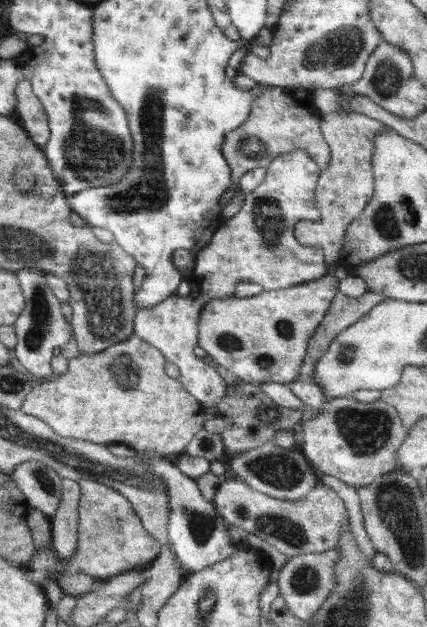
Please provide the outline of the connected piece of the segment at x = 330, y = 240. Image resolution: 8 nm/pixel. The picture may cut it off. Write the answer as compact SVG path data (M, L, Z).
M362 113L324 114L319 122L322 136L330 146L330 163L322 169L315 187L317 208L321 219L308 229L296 229L294 236L302 245L314 245L322 249L326 268L338 265L346 228L364 211L374 195L372 153L374 137L389 128L380 121Z

